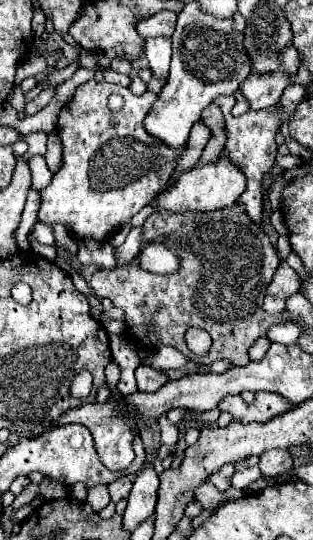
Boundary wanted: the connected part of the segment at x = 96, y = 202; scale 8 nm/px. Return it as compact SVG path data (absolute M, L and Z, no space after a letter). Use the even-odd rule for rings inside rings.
M89 80L81 86L77 86L73 100L63 106L59 114L59 124L57 124L57 134L63 144L63 162L59 172L53 174L51 184L43 190L41 194L41 208L39 208L39 220L53 226L53 224L63 224L69 232L73 232L81 240L97 240L105 242L105 238L119 226L127 224L147 202L155 198L159 190L165 188L179 152L171 152L171 148L159 144L153 136L149 136L143 128L143 118L151 110L153 102L157 100L157 94L145 92L143 96L133 96L129 88L123 88L119 84L109 84L109 82L95 82ZM109 94L121 94L125 104L119 112L113 112L107 108L107 98ZM111 118L115 118L119 124L117 128L111 128Z

